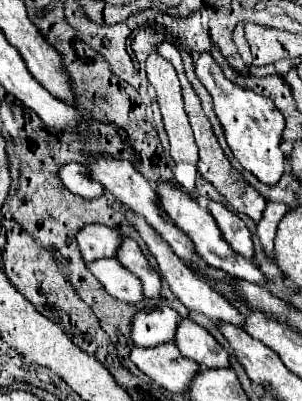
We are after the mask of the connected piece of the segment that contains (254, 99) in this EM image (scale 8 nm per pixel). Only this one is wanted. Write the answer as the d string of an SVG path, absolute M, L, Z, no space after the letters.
M198 53L194 65L198 79L214 97L214 111L224 127L224 135L234 157L240 161L240 165L246 171L254 173L262 183L266 185L278 183L284 173L284 159L286 159L280 149L282 131L286 125L282 113L278 113L276 105L270 103L268 97L262 97L252 89L242 89L240 85L226 79L220 63L210 53Z

